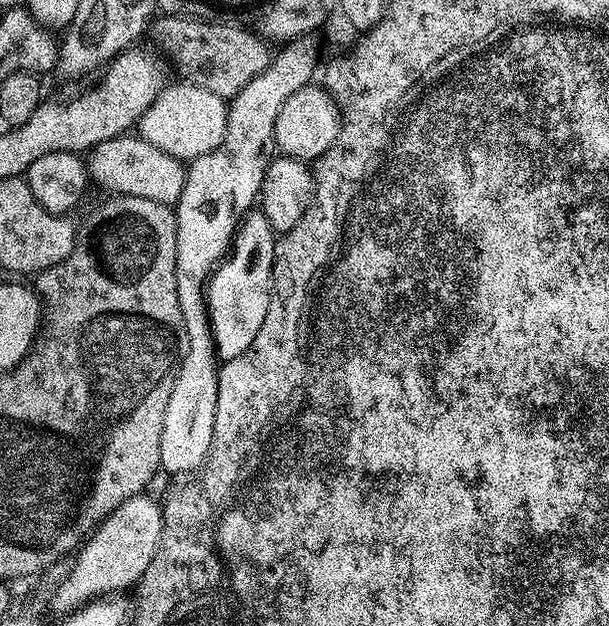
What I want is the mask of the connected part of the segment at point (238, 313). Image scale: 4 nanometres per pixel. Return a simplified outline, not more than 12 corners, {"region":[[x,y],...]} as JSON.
{"region":[[250,211],[209,275],[222,362],[255,343],[273,292],[278,234]]}

